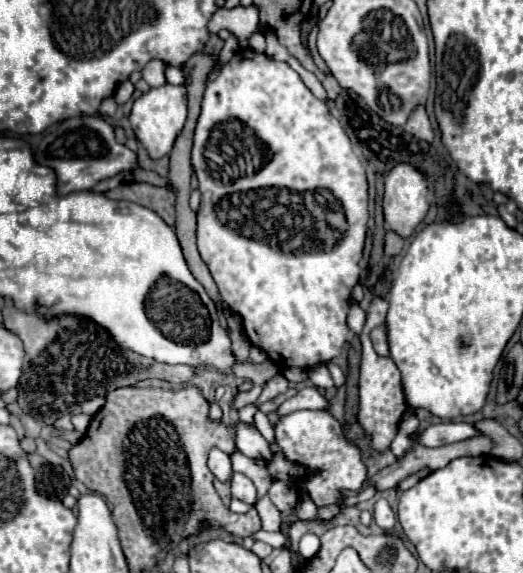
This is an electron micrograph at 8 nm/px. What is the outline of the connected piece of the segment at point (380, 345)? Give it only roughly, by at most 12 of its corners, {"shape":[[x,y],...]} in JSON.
{"shape":[[380,324],[370,334],[380,356],[390,356],[386,324]]}

